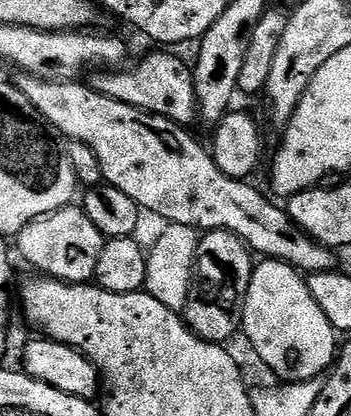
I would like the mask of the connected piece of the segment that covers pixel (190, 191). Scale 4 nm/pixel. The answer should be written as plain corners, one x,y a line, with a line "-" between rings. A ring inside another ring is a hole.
19,75
16,86
36,106
38,113
54,127
67,141
79,140
84,146
92,146
92,154
100,158
102,179
116,190
128,194
143,213
151,212
154,216
166,220
167,225
179,224
197,228
203,233
224,230
236,234
250,249
251,253
271,260
282,260
302,274
328,272
335,267
335,253
322,244
317,244
306,232
301,232
290,218
285,207
277,208
265,191
253,188
246,180
228,178
216,166
213,155
206,152
189,136
183,125
172,122
163,116
151,112
141,112
138,108
128,106
124,100
109,100
92,86
86,88
82,82
65,80
37,80
35,76

